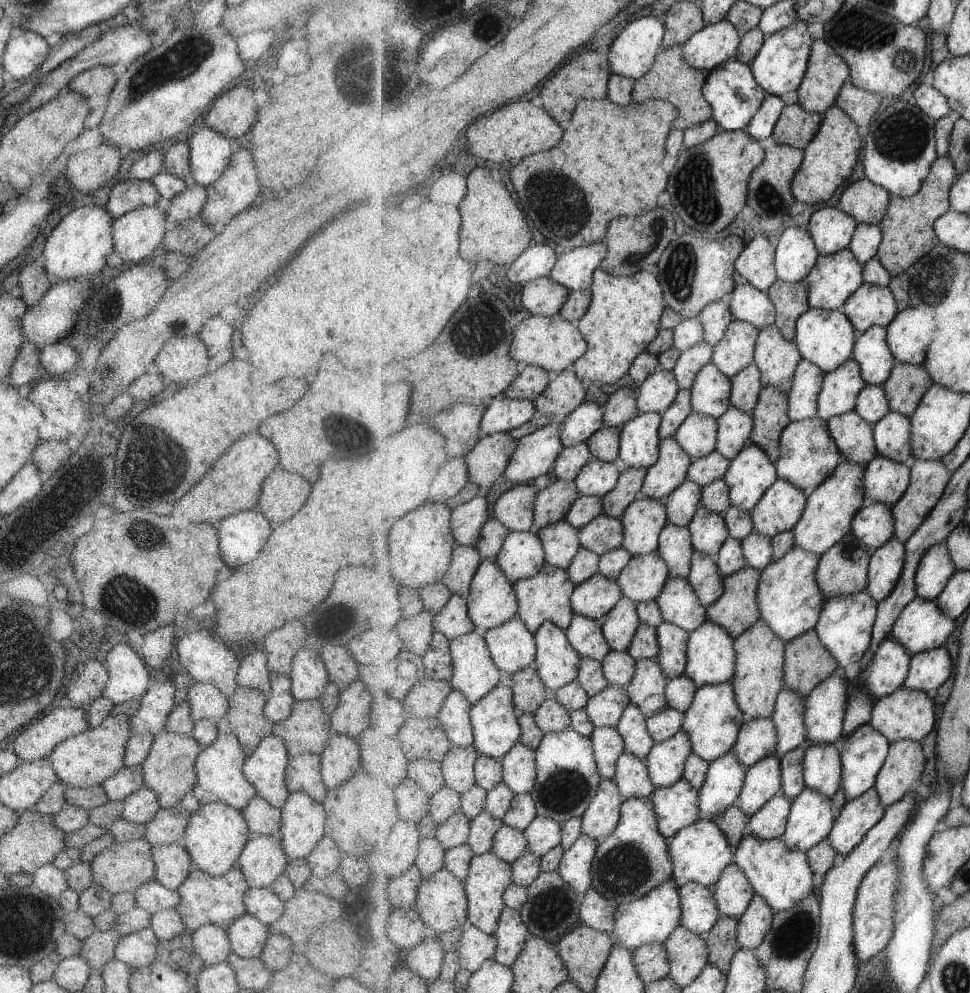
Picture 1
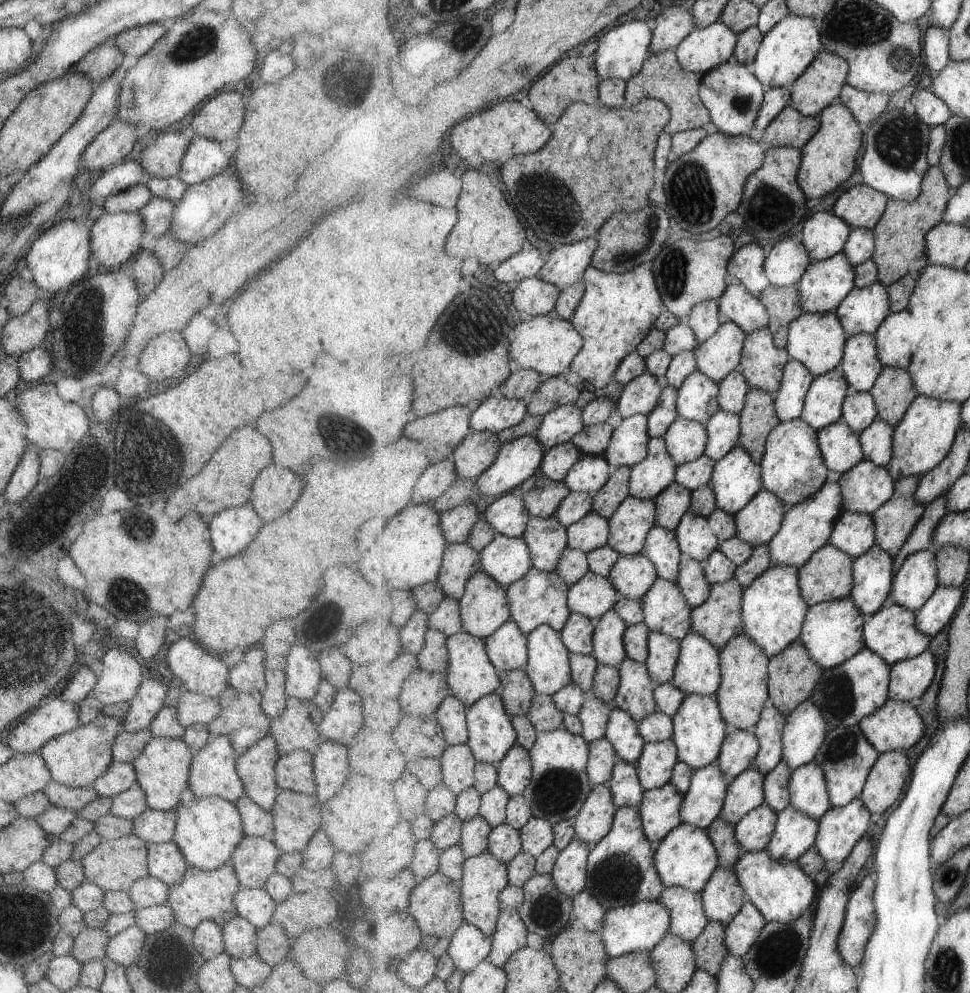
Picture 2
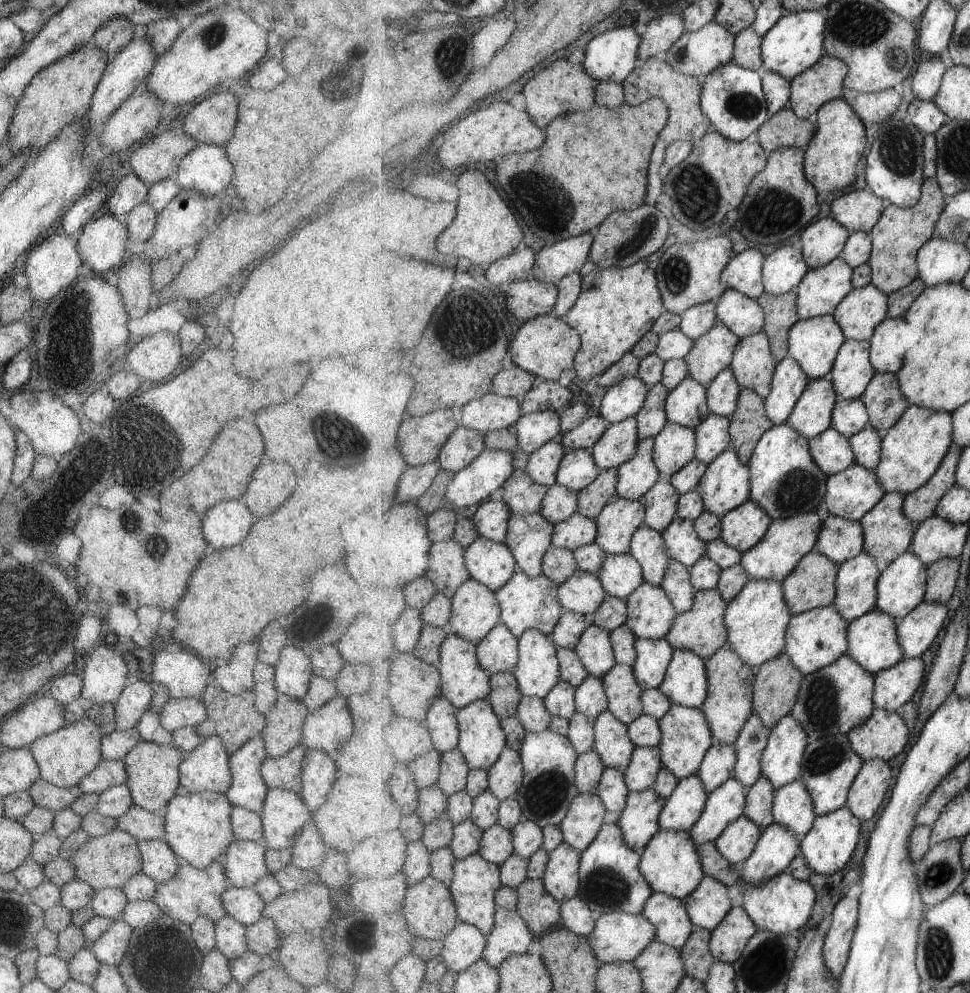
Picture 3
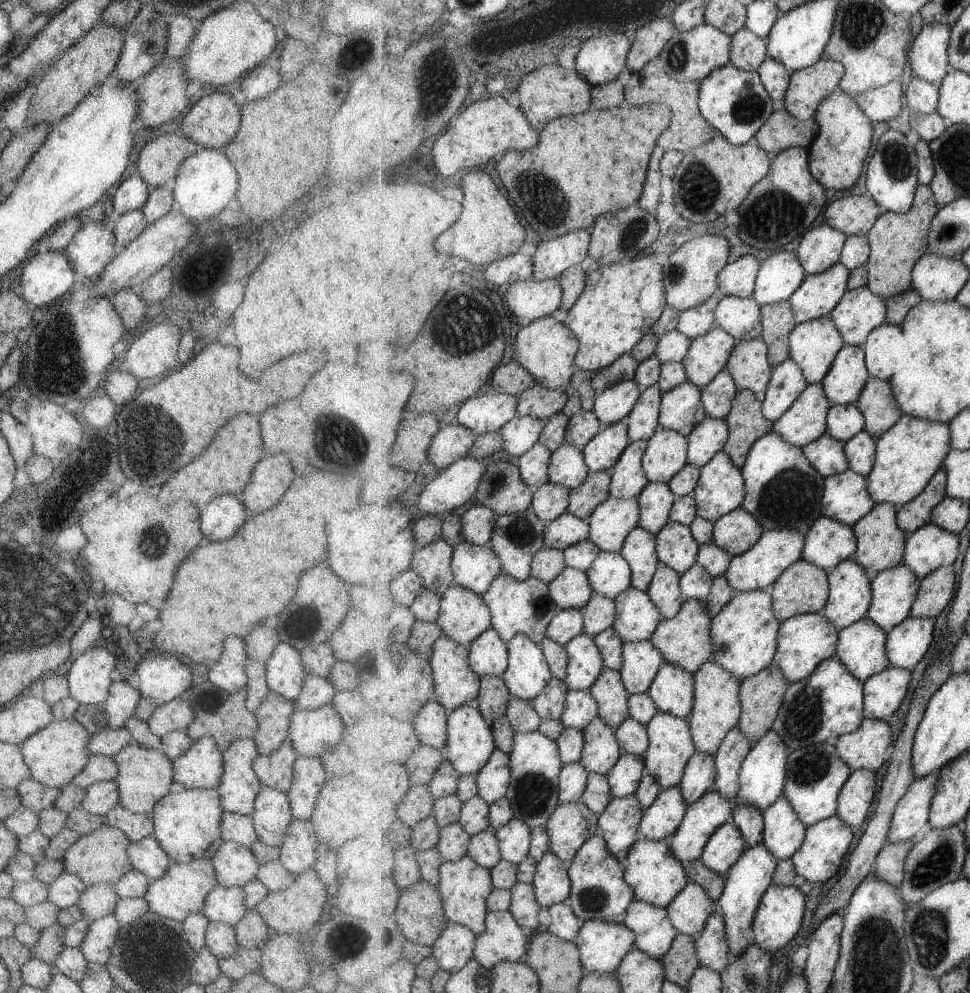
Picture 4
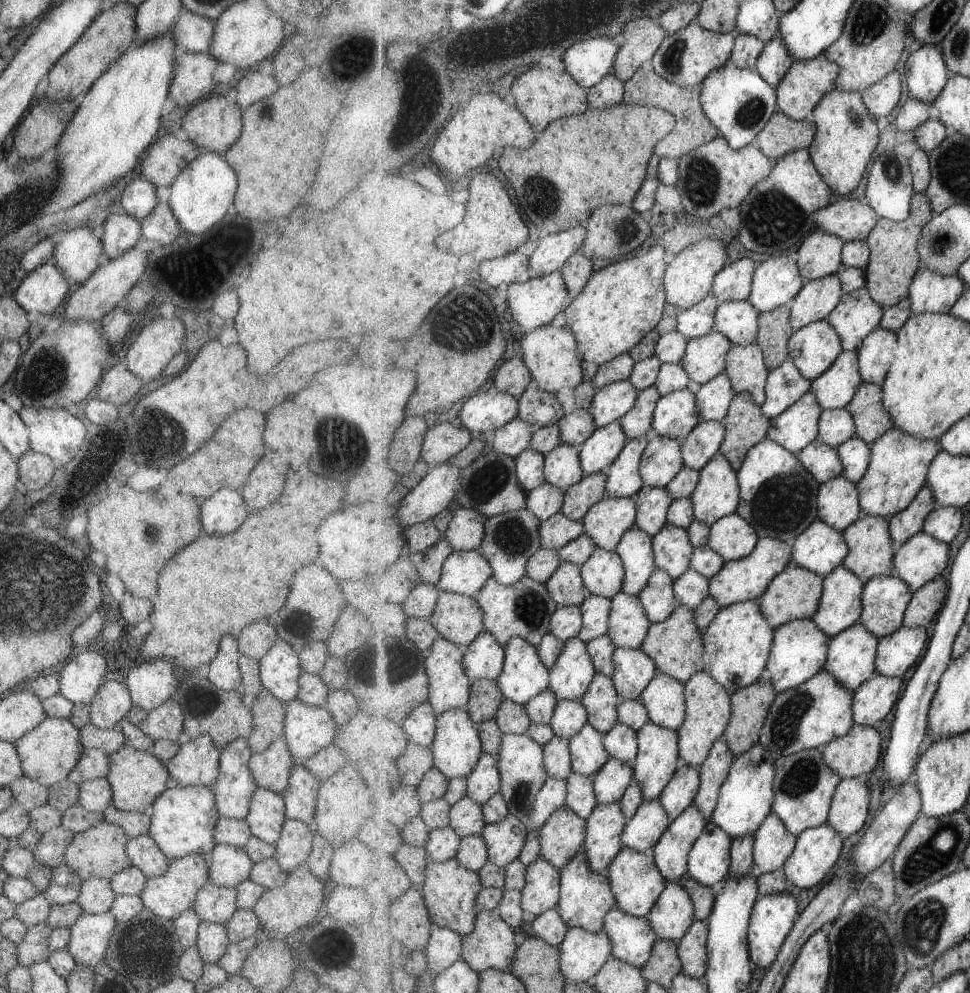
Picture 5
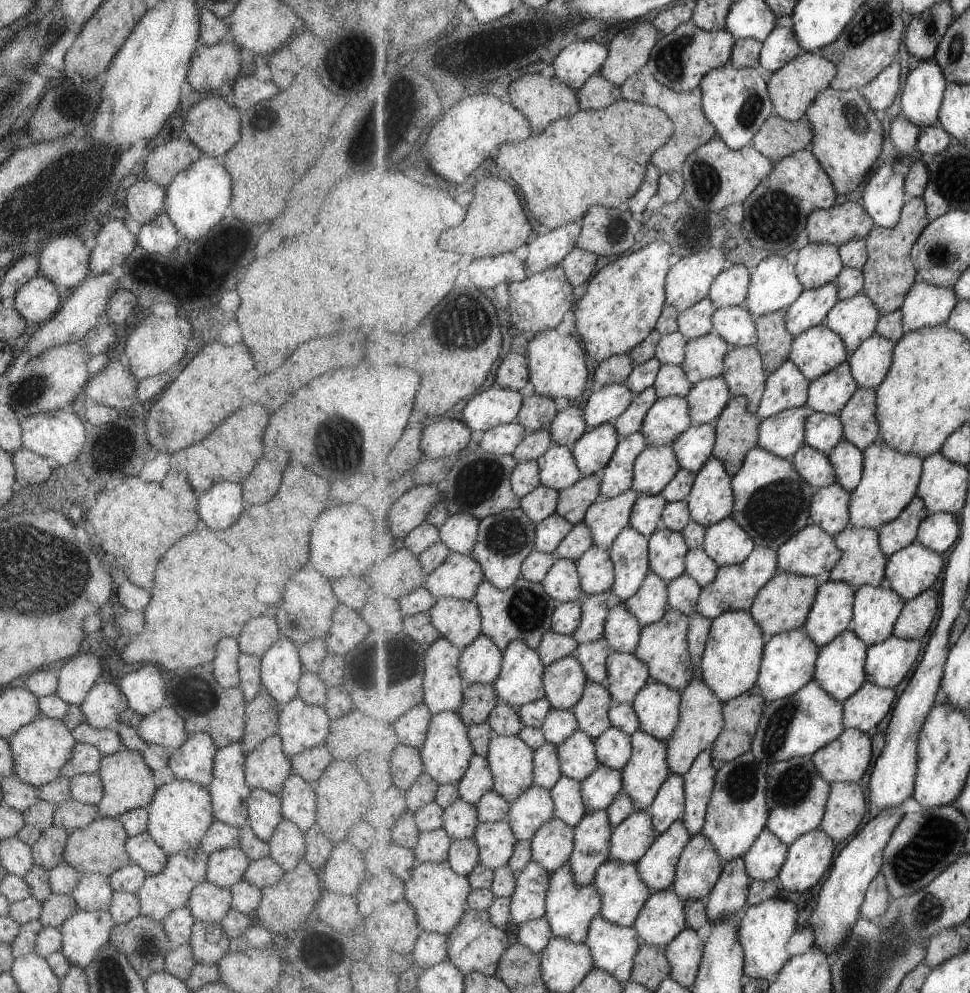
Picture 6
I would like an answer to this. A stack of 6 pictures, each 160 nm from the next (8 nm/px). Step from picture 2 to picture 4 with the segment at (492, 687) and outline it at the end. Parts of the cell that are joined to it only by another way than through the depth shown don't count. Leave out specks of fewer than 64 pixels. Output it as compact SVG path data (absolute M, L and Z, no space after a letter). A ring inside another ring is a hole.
M445 634L434 644L429 659L434 672L436 701L440 702L451 714L466 704L474 704L481 692L481 676L470 665L470 647L447 637Z

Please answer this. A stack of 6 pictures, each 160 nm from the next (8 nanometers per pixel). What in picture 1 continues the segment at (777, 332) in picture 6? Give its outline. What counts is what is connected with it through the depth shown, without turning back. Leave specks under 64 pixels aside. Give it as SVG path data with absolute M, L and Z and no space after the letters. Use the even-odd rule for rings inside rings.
M781 279L768 290L776 306L776 325L789 340L795 341L797 321L811 308L809 291L805 281L790 283Z

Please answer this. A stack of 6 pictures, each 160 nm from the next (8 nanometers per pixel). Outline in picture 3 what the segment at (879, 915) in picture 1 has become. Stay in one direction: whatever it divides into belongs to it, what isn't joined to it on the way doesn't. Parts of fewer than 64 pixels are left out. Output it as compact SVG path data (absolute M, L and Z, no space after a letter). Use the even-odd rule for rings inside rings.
M844 896L834 910L834 919L825 934L824 957L834 977L844 973L859 924L860 899Z

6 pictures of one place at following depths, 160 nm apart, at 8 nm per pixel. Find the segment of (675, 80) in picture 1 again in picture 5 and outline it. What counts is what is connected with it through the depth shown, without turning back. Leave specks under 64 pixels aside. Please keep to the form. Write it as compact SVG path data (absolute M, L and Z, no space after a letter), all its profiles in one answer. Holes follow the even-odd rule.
M651 65L641 67L625 84L624 102L630 105L659 107L676 115L676 130L657 143L655 154L660 158L680 160L697 147L714 141L720 136L720 130L705 114L701 104L702 85L692 87L677 86L663 78Z

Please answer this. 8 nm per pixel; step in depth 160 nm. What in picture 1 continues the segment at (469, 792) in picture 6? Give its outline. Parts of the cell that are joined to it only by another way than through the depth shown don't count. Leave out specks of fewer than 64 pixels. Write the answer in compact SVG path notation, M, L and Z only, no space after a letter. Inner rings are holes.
M517 743L503 758L504 782L516 794L532 793L537 786L536 750Z

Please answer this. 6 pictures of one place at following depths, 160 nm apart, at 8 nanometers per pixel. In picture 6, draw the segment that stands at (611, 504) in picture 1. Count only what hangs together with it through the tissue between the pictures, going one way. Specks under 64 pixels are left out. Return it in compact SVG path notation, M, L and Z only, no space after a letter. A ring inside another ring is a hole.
M587 475L572 487L560 491L557 513L574 525L583 523L589 507L602 498L601 475Z

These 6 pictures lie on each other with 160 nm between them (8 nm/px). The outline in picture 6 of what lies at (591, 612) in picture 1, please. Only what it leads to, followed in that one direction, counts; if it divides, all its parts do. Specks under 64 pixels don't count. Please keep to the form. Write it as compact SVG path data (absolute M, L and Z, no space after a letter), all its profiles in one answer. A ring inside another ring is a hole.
M557 559L542 585L549 596L558 600L561 604L582 600L584 596L580 586L577 563L571 559Z

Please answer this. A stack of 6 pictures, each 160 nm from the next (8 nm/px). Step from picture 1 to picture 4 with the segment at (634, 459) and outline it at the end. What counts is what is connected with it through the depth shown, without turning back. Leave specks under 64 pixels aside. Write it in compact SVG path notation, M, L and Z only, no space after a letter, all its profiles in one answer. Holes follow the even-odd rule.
M619 421L604 427L583 449L591 472L611 471L630 444L627 422Z

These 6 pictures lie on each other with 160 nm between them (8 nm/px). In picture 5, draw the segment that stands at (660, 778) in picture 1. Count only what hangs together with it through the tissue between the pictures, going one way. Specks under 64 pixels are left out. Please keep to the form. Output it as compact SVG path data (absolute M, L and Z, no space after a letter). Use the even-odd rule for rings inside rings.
M611 756L604 768L593 776L598 802L620 801L634 780L632 764Z

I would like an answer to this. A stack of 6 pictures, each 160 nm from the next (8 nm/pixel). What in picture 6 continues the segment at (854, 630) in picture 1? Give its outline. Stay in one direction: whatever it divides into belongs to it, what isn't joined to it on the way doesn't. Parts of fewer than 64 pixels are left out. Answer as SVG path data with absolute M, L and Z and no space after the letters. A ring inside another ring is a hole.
M804 628L785 631L769 637L764 648L764 660L757 684L767 702L791 696L813 681L816 677L816 662L820 657L820 650L821 647Z

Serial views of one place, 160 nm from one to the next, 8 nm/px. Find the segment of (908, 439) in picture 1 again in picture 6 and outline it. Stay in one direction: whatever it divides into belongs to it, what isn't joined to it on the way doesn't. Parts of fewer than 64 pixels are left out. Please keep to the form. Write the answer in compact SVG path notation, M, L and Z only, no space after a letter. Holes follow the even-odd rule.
M843 440L828 457L836 467L839 484L850 493L853 492L860 485L864 476L864 451L852 442Z

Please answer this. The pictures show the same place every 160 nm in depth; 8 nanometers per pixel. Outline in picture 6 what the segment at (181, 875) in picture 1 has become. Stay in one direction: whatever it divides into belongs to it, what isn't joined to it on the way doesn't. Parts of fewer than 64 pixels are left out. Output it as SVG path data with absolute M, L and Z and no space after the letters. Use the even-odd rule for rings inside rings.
M146 831L137 836L127 837L123 848L128 854L129 862L139 866L146 875L160 873L168 857Z

